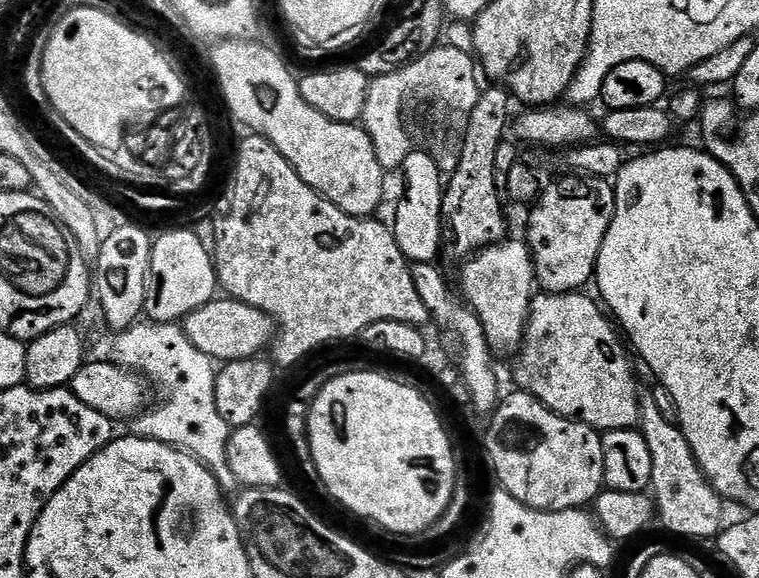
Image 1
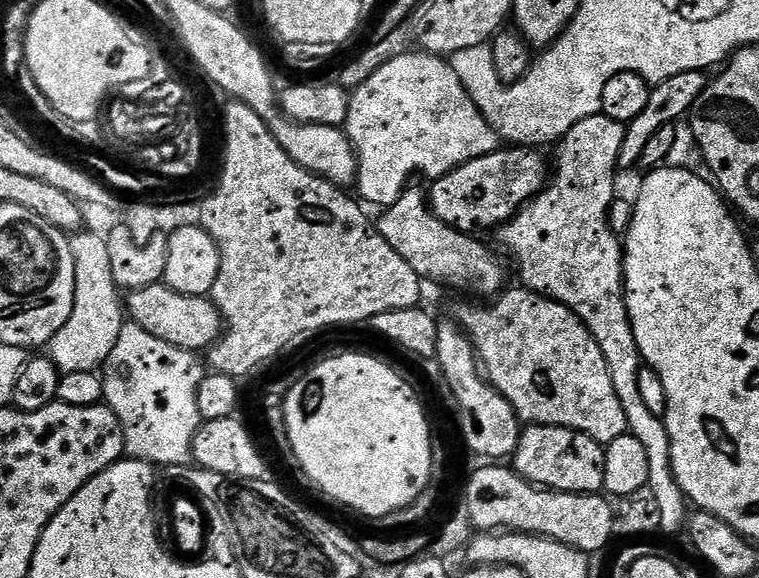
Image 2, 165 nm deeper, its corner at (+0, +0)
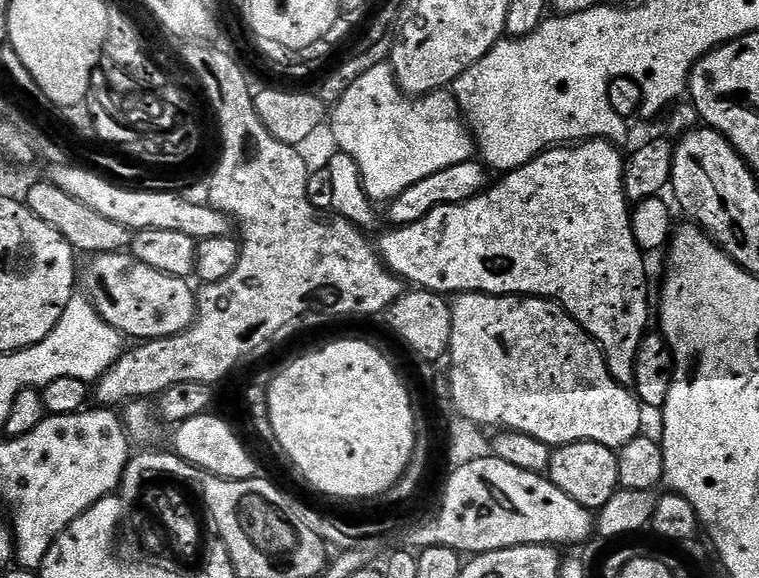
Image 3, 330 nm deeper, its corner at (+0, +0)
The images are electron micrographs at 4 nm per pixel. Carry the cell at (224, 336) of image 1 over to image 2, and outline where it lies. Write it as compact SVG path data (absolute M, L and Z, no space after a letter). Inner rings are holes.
M163 282L129 291L126 312L131 323L142 326L154 334L154 338L162 338L162 342L170 342L170 346L184 348L187 352L203 353L222 335L220 311L208 296L180 294Z

